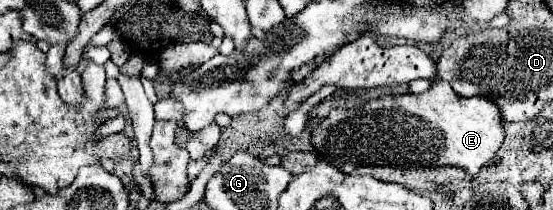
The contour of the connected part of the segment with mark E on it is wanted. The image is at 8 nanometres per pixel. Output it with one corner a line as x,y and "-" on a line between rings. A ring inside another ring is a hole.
434,80
432,88
424,94
386,96
350,110
334,108
312,130
312,144
318,156
344,174
358,166
456,166
466,172
480,172
494,158
502,142
504,122
498,106
484,96
462,98
442,80

